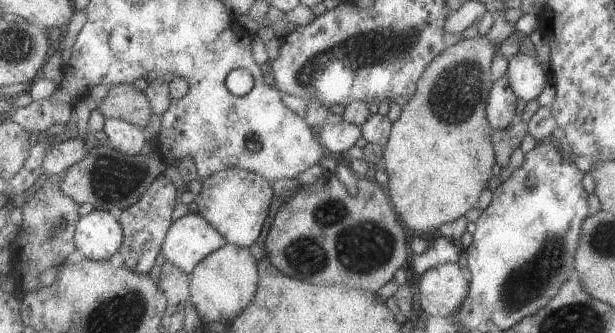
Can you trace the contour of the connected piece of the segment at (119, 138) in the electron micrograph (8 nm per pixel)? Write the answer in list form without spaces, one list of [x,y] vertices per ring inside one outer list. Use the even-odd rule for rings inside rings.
[[[117,118],[106,119],[103,131],[113,149],[131,156],[141,155],[143,146],[151,138],[142,127]]]

